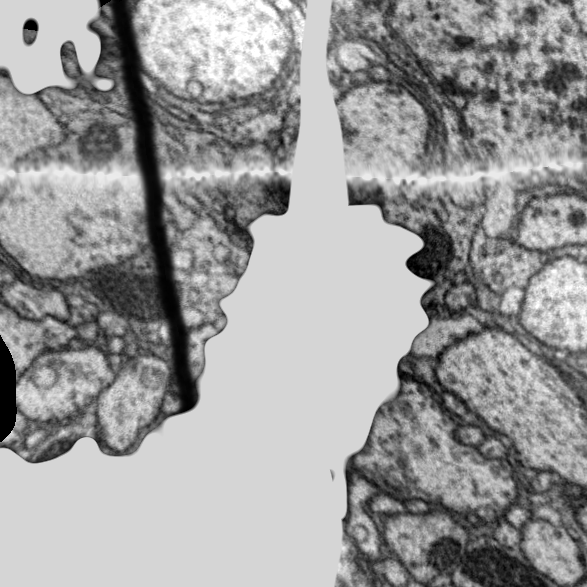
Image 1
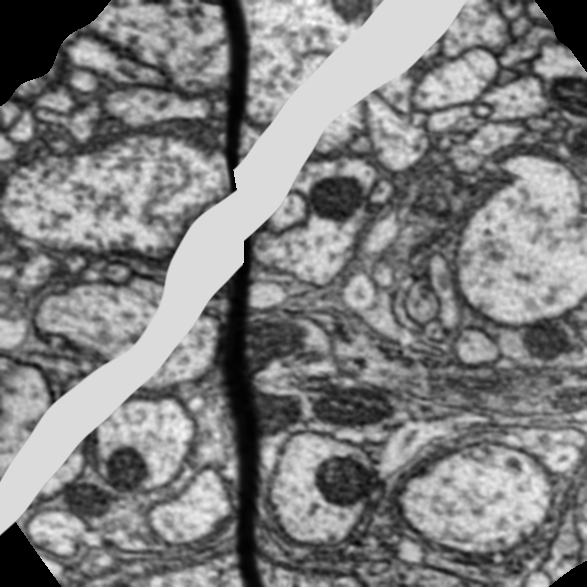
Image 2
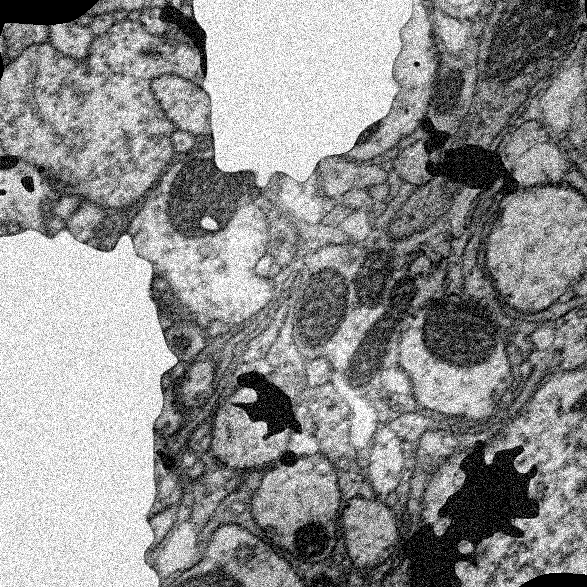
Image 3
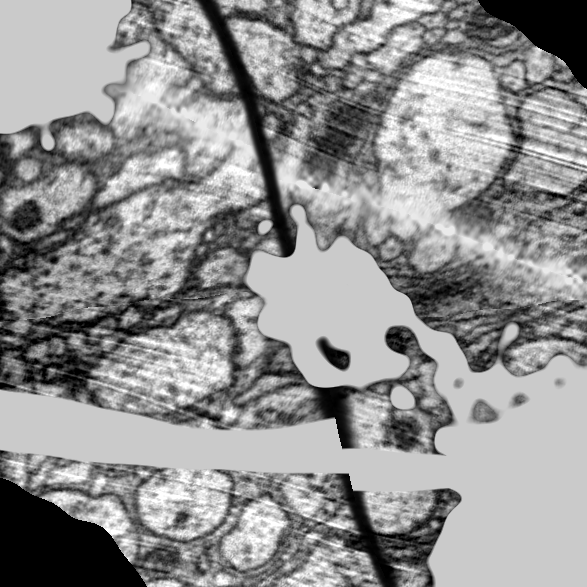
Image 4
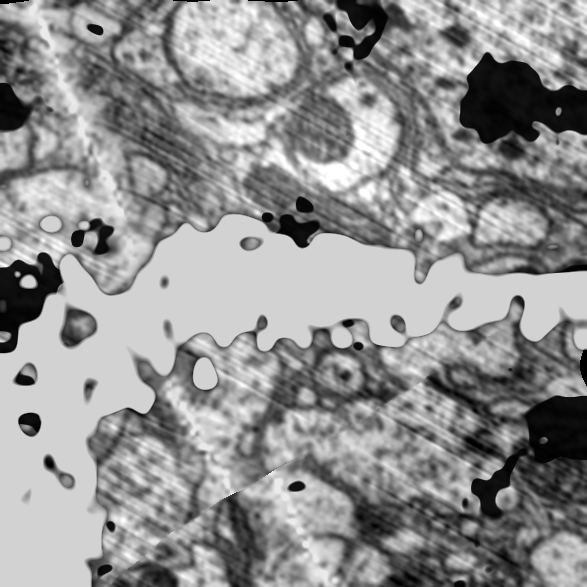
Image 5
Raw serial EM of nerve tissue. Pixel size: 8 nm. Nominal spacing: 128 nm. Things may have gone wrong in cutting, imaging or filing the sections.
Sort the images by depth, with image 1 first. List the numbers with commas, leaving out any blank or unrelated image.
1, 4, 2, 5, 3

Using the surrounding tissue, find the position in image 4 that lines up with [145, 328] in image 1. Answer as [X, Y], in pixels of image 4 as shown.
[315, 109]

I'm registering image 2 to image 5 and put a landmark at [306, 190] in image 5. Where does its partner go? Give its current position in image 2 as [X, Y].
[322, 419]

